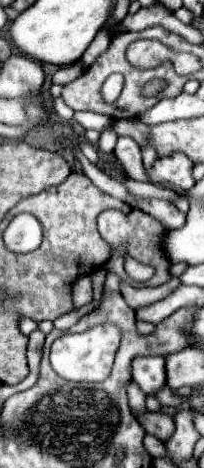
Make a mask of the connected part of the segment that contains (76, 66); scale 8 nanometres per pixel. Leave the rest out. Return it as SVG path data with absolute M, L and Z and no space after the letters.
M79 60L76 63L60 67L52 76L52 82L64 86L82 75L84 71L85 67Z

